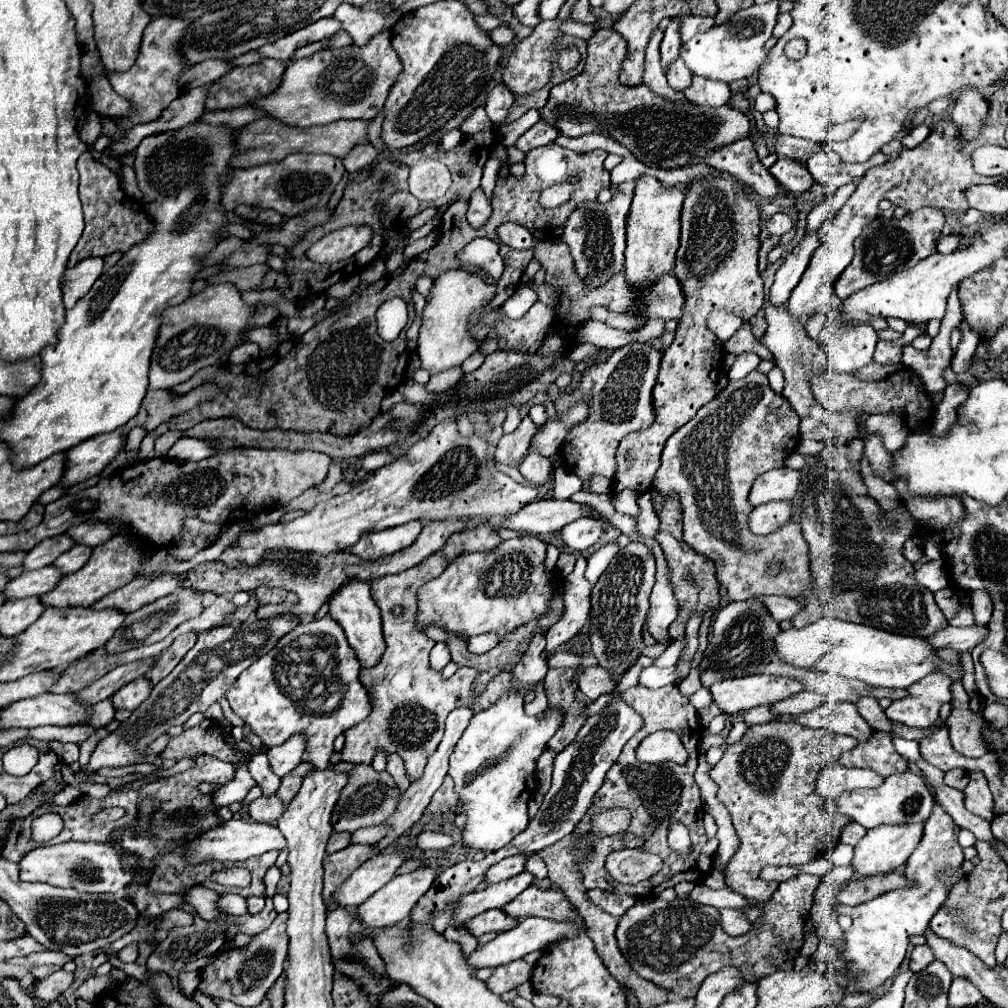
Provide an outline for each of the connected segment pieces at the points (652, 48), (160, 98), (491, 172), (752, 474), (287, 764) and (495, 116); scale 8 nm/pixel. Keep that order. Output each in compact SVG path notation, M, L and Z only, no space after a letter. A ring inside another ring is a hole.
M656 28L656 32L652 34L652 42L646 48L646 68L644 68L644 82L660 96L672 100L672 96L680 96L676 98L676 102L684 100L682 92L676 92L670 88L668 80L666 80L666 72L660 64L660 40L662 40L662 32Z
M156 18L156 20L152 20L144 30L142 46L140 46L140 52L138 52L134 66L126 72L108 74L108 80L114 88L114 92L118 92L122 98L130 100L136 108L136 112L132 112L128 118L118 120L120 126L132 128L136 124L156 120L162 114L162 110L172 100L176 100L180 96L180 90L178 90L180 80L178 78L182 76L182 72L186 72L190 68L190 64L184 60L184 56L180 52L180 40L182 40L188 24L190 22L180 20L180 18Z
M490 158L484 166L484 172L482 172L482 192L486 194L488 200L492 200L494 196L494 186L496 186L496 180L498 180L498 168L502 166L502 162L498 158Z
M754 370L738 382L730 382L714 400L696 412L692 422L686 422L680 430L676 430L664 446L664 458L660 470L656 472L654 488L668 496L680 496L684 520L682 540L696 552L714 560L718 582L728 590L732 600L748 600L748 596L756 594L780 594L798 598L800 594L804 596L812 582L808 568L808 544L798 522L790 520L786 526L768 536L756 536L748 530L748 514L752 512L752 504L748 500L750 486L760 474L784 466L786 456L800 444L798 436L798 414L792 410L784 396L776 396L772 392L768 378Z
M296 732L292 734L284 744L280 746L274 746L274 748L268 748L266 756L270 760L270 766L272 770L278 774L278 776L286 776L292 768L296 768L296 764L302 762L302 754L306 750L304 746L304 736L302 732Z
M496 86L496 88L488 94L486 114L488 114L488 118L490 118L496 126L500 126L500 124L504 124L504 120L506 120L508 110L510 110L512 104L514 104L514 96L510 96L508 88Z

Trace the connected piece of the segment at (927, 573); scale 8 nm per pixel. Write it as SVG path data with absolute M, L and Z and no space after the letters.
M932 560L932 562L926 562L922 564L918 570L916 570L916 580L920 584L924 584L926 588L930 588L932 592L938 592L942 588L948 586L948 578L944 574L944 564L942 560Z

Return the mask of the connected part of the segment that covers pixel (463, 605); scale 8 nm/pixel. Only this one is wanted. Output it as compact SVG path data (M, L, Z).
M536 536L504 540L492 552L474 552L474 554L458 556L452 564L448 564L448 568L444 570L444 574L440 574L440 578L420 588L418 628L422 630L424 626L434 624L434 626L444 626L456 634L464 634L468 638L476 634L494 632L500 636L500 640L504 640L506 634L546 614L550 610L550 600L556 596L558 588L562 586L562 578L556 572L546 570L544 558L546 558L546 542Z

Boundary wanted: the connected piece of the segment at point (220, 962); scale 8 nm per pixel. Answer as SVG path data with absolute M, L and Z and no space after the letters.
M288 912L278 914L278 918L272 922L272 926L258 936L248 946L234 948L232 952L224 950L208 968L204 968L204 978L198 984L198 990L202 990L206 996L218 996L226 998L240 1006L256 1006L264 1000L268 988L274 984L274 980L282 974L284 960L288 956L288 936L286 936L286 922Z

